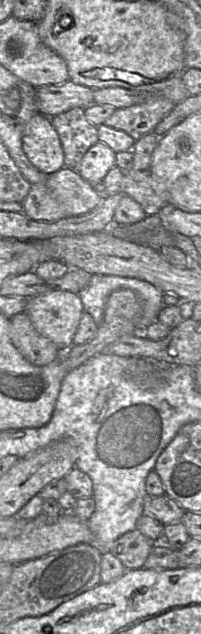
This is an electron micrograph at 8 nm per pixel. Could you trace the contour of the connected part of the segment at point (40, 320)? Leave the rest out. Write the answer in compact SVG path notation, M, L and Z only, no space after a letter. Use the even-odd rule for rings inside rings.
M52 291L28 298L24 312L39 334L66 352L73 345L84 308L78 294Z

